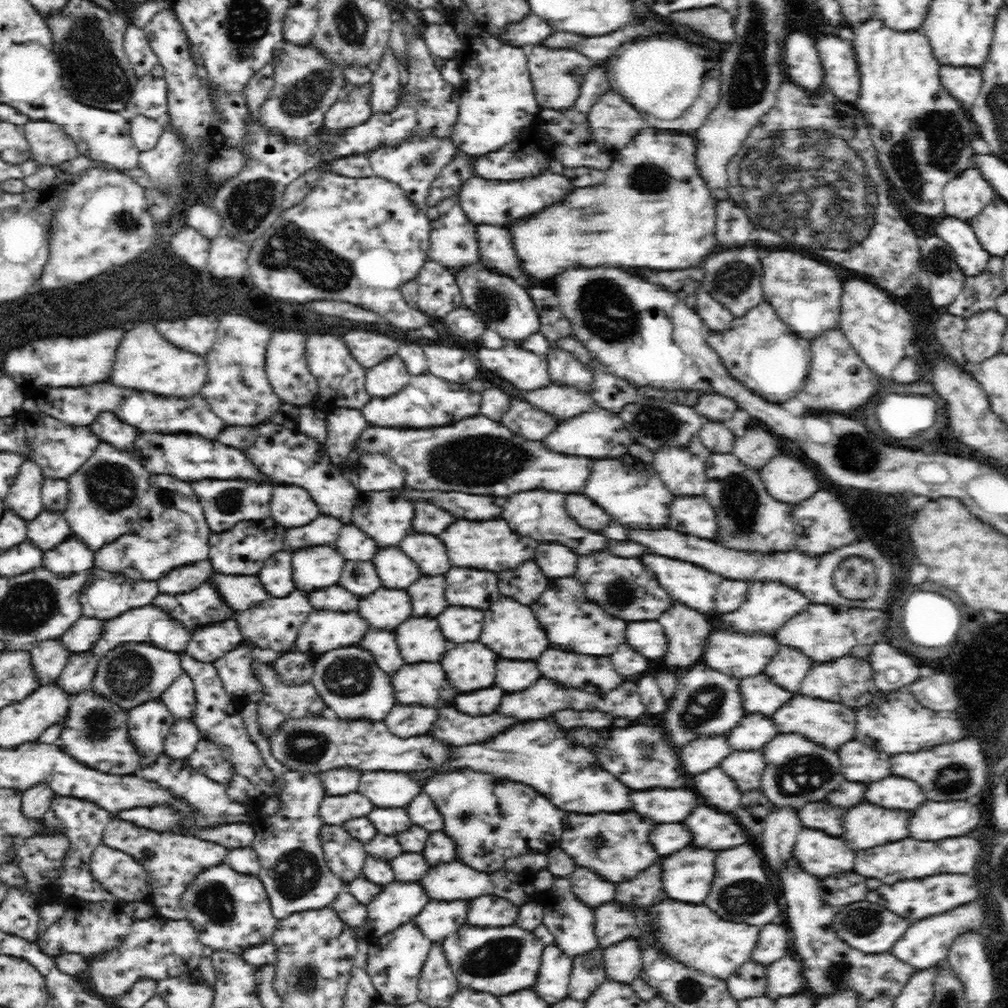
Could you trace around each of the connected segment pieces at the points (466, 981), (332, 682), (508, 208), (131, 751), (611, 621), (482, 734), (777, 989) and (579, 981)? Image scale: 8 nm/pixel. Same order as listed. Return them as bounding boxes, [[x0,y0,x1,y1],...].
[[443,925,544,996],[311,644,399,721],[458,169,572,227],[56,688,146,776],[531,577,626,656],[428,707,518,746],[766,956,806,998],[567,946,607,1000]]

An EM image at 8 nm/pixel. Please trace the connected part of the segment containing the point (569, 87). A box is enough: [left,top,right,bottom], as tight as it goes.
[528,45,598,111]

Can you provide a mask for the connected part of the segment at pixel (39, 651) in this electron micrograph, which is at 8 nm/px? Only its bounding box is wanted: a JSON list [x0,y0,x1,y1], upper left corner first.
[29,638,72,685]

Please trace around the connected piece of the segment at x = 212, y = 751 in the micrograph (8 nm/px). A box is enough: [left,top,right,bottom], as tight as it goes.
[188,737,236,785]

